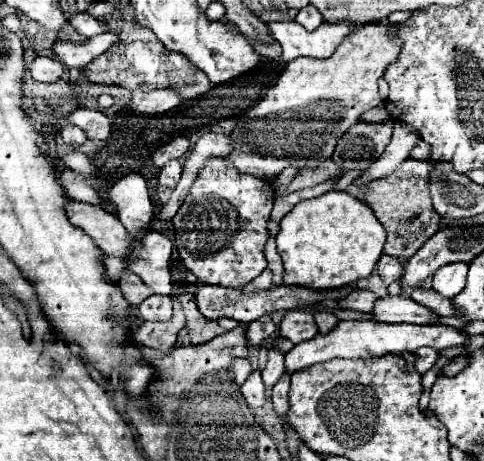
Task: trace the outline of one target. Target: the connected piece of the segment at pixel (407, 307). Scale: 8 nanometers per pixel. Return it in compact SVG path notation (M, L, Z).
M384 297L376 301L376 309L372 311L374 319L380 323L416 323L416 325L432 325L440 321L440 315L432 309L404 297Z

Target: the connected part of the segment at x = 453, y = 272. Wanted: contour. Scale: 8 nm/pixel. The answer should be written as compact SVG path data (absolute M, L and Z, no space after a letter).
M468 263L446 265L434 273L432 289L446 299L454 299L466 285L466 273L468 273Z

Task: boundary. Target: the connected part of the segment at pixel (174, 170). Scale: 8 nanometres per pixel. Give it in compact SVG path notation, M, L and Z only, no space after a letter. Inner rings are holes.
M170 161L168 165L162 167L162 171L160 171L160 175L158 175L158 183L164 185L164 187L174 189L174 187L178 185L178 181L180 181L180 173L182 173L180 161Z

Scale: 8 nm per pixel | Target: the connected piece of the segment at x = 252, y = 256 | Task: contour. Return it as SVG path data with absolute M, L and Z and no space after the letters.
M210 159L174 215L176 249L182 263L208 285L244 287L266 269L264 247L274 189L268 181L238 173L224 159Z

